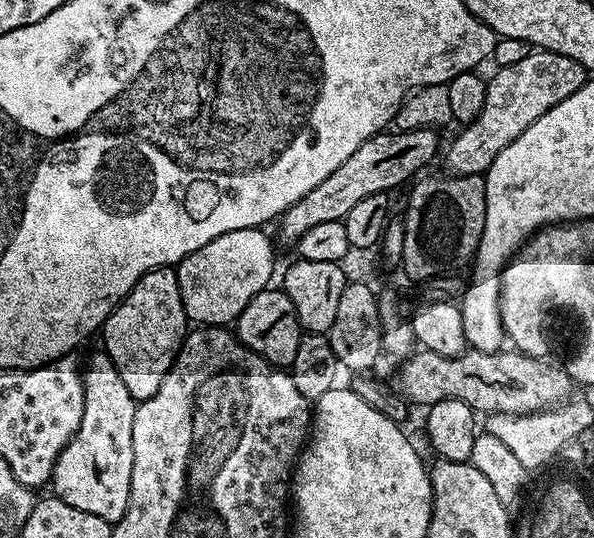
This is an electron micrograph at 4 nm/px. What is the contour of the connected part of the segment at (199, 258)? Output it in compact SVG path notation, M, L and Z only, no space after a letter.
M237 228L212 239L178 262L175 273L187 318L204 327L235 322L244 307L271 284L274 249L263 228Z

